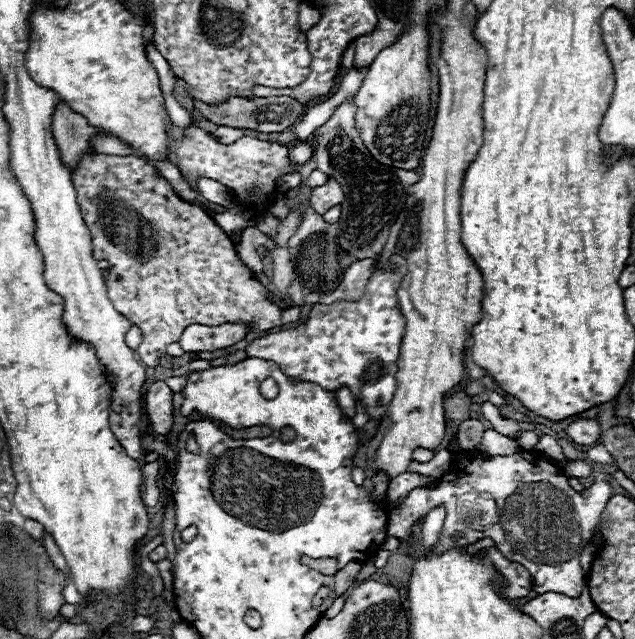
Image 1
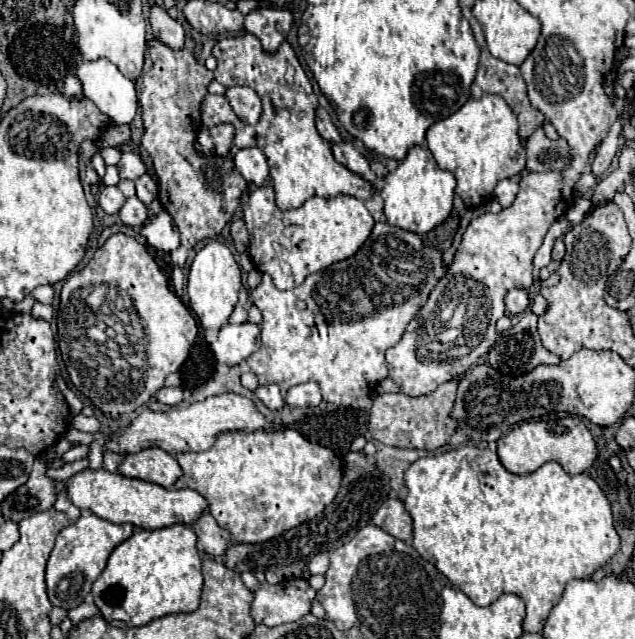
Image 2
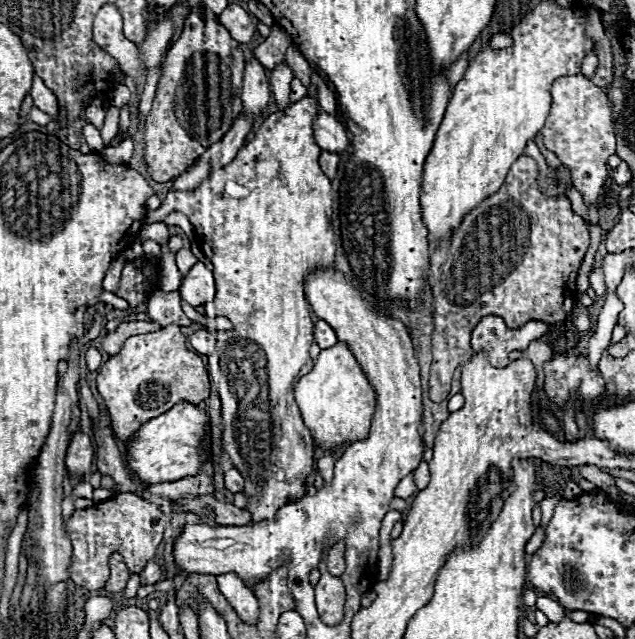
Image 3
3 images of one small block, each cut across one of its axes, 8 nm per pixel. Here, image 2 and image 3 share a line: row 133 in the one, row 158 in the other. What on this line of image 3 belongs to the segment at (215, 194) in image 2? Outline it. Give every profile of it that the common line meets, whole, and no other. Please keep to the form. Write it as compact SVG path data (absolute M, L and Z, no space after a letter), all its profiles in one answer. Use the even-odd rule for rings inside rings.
M190 14L184 24L182 36L172 44L164 60L164 70L156 86L156 96L150 114L144 122L144 162L150 168L150 174L156 182L168 182L178 178L192 162L206 152L206 148L218 142L232 126L236 116L242 112L242 72L244 72L244 54L238 48L238 42L230 38L226 28L208 14Z

